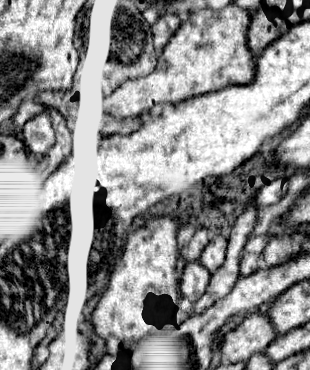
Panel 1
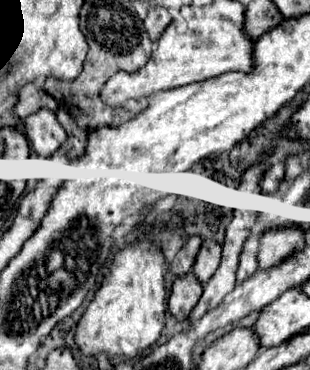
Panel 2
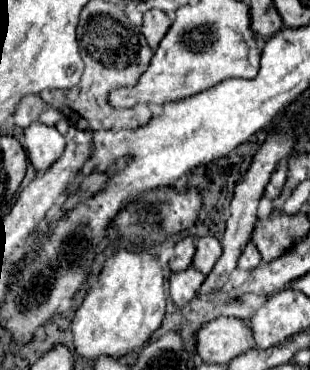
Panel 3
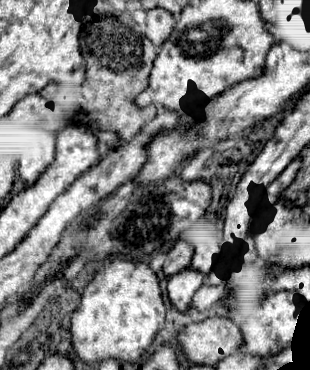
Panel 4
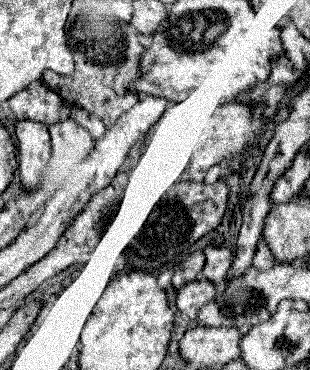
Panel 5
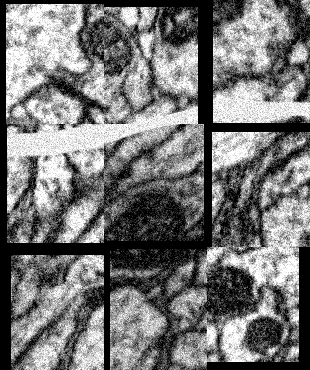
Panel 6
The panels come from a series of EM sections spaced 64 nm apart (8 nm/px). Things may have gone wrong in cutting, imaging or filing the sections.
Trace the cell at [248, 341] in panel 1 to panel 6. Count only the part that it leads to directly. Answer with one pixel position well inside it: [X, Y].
[204, 352]

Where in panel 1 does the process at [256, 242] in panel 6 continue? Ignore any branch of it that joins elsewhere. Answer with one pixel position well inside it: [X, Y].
[249, 266]

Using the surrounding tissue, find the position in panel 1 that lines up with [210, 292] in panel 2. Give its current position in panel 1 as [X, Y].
[216, 281]

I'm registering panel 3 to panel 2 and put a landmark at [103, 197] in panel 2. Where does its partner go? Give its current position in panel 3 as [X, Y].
[104, 192]

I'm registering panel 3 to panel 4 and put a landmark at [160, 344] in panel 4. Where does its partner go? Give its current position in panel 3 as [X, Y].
[158, 345]

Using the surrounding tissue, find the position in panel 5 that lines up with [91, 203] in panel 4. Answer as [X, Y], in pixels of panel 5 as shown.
[88, 197]

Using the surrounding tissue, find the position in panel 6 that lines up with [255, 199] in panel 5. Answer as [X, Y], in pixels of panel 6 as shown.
[249, 203]

